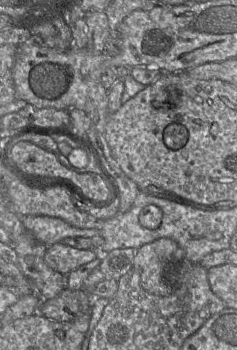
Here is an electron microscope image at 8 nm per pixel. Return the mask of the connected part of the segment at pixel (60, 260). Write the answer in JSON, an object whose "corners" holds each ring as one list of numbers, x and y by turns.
{"corners":[[62,242,48,246,44,255,45,263,63,275,98,258,98,251,77,249]]}

